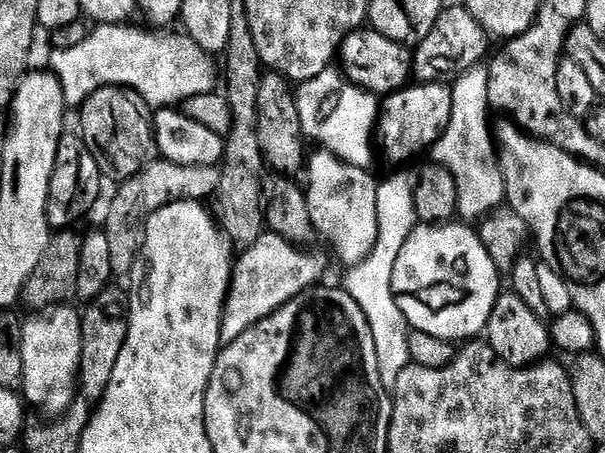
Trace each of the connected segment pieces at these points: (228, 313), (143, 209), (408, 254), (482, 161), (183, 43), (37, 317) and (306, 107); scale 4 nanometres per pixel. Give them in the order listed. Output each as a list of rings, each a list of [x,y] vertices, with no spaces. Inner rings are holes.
[[[265,231],[239,253],[232,270],[232,285],[228,288],[228,301],[224,304],[224,317],[220,338],[224,344],[233,344],[246,330],[254,327],[276,308],[290,302],[307,288],[317,287],[328,268],[329,257],[320,252],[299,252],[297,245],[287,236]]]
[[[157,158],[144,167],[141,172],[123,181],[108,204],[102,231],[109,242],[110,266],[113,277],[127,277],[138,260],[144,221],[162,206],[173,204],[176,200],[207,201],[215,196],[220,181],[220,168],[216,166],[178,166],[174,162]]]
[[[464,222],[417,226],[408,236],[394,263],[392,290],[399,310],[415,331],[434,334],[434,338],[468,342],[487,329],[490,310],[502,291],[502,273],[494,266],[486,246],[482,246],[475,227]]]
[[[472,67],[453,81],[451,89],[450,122],[440,135],[439,142],[433,145],[430,154],[435,163],[442,164],[454,176],[458,187],[458,214],[465,221],[476,222],[501,207],[506,200],[500,160],[494,147],[494,132],[490,124],[488,128],[490,105],[487,67]]]
[[[130,24],[95,25],[89,31],[86,41],[80,42],[76,47],[71,47],[70,50],[55,49],[51,53],[49,67],[52,74],[59,79],[64,101],[69,107],[81,107],[90,94],[96,93],[106,85],[122,85],[124,88],[134,89],[153,110],[175,107],[181,105],[186,98],[215,91],[217,85],[213,57],[202,50],[188,35],[178,32],[178,34],[158,36],[132,27],[133,25]]]
[[[68,302],[53,304],[51,307],[33,311],[32,317],[23,321],[20,330],[24,375],[22,396],[29,405],[37,404],[40,408],[61,407],[60,409],[63,409],[77,393],[80,355],[84,347],[80,325],[82,316],[79,311],[75,312],[72,306]]]
[[[329,70],[318,74],[318,78],[310,78],[306,83],[299,85],[296,92],[296,104],[298,118],[301,120],[301,130],[309,141],[312,140],[325,152],[333,152],[340,160],[345,160],[350,166],[371,169],[372,144],[374,148],[374,137],[378,132],[378,121],[380,119],[380,104],[377,97],[349,82],[344,73],[339,70]]]

